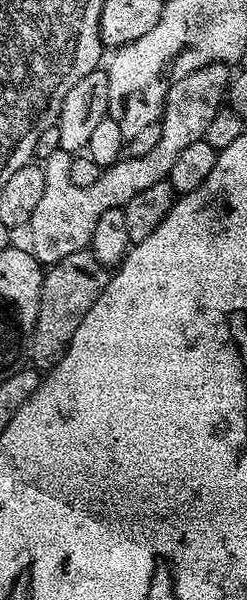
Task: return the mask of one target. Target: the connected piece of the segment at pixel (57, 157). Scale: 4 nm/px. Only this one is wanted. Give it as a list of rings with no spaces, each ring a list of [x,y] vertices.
[[[208,64],[199,66],[199,70],[191,70],[187,78],[179,78],[171,86],[165,99],[165,108],[159,121],[161,137],[153,147],[151,154],[143,158],[131,158],[126,155],[115,163],[108,165],[102,171],[99,182],[91,186],[75,186],[71,182],[71,162],[73,156],[57,148],[43,162],[45,169],[45,185],[39,206],[35,206],[35,214],[31,214],[27,225],[29,244],[35,259],[43,266],[48,266],[67,258],[67,254],[75,254],[79,250],[89,248],[93,243],[95,222],[99,222],[99,214],[112,208],[124,208],[135,194],[155,186],[155,182],[169,179],[171,165],[175,158],[191,142],[204,140],[207,125],[215,118],[215,114],[226,103],[229,85],[231,83],[230,65]]]

